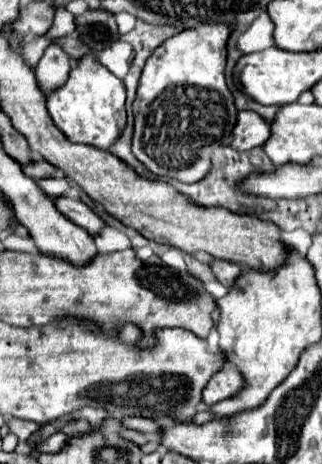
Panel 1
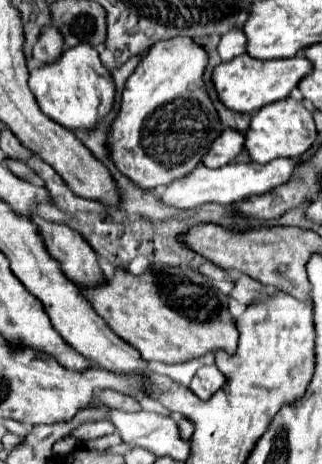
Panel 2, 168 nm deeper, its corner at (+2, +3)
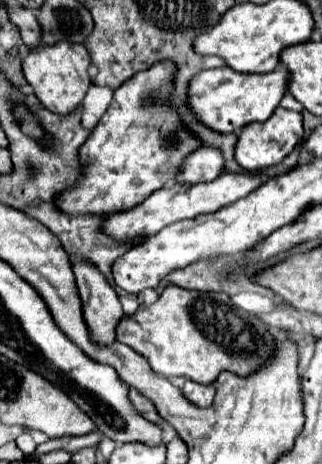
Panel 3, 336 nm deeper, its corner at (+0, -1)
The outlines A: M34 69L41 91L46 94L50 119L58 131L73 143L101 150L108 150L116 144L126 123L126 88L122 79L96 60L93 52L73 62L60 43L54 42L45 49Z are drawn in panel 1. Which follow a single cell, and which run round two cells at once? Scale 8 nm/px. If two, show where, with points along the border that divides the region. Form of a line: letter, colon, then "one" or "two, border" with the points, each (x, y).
A: two, border (73, 62), (66, 80), (46, 95)

